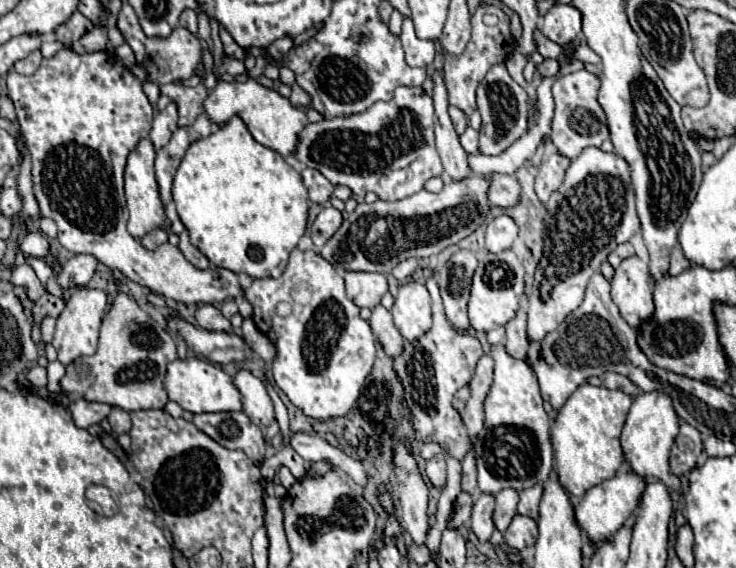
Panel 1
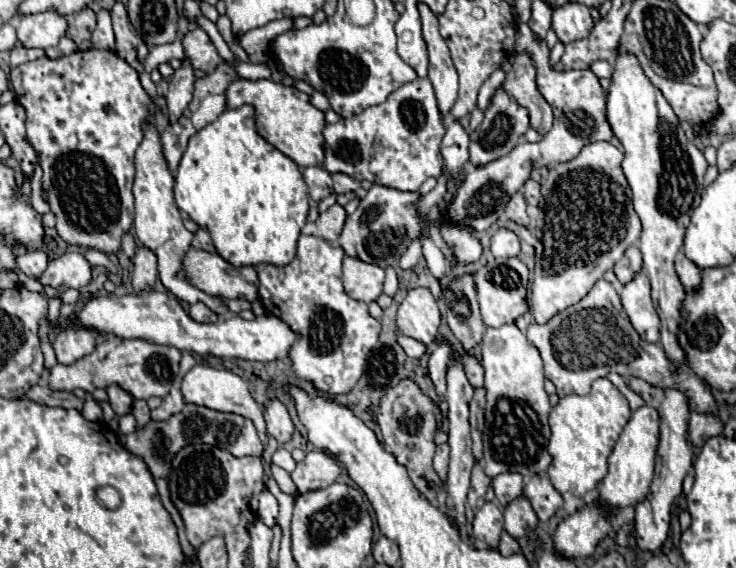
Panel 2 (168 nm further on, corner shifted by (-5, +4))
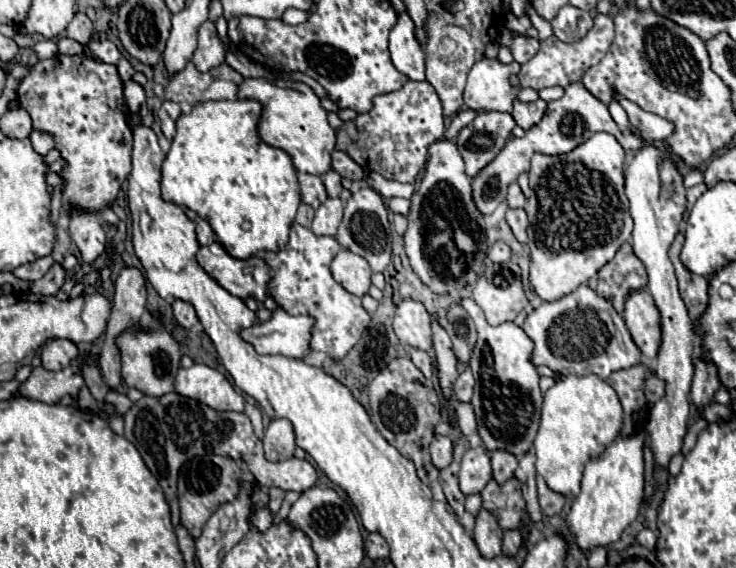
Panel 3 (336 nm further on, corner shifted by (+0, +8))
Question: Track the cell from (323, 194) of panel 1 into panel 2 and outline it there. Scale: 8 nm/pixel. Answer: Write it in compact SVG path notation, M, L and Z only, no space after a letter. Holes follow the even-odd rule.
M320 165L306 167L304 169L304 181L306 181L306 185L310 189L310 197L314 201L320 201L332 193L332 175Z

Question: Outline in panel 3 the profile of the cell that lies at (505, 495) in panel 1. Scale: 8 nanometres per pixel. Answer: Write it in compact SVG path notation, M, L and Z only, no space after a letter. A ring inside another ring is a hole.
M495 451L495 453L491 453L491 465L493 465L493 479L497 483L503 483L513 477L513 473L517 469L517 457L513 453Z

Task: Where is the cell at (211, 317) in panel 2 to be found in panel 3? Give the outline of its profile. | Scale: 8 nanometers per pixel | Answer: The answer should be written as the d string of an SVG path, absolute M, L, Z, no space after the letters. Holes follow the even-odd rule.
M175 299L175 301L173 301L173 317L175 317L175 321L177 321L181 327L185 327L185 329L191 329L193 325L199 323L193 305L191 305L191 303L185 303L185 301L181 301L181 299Z

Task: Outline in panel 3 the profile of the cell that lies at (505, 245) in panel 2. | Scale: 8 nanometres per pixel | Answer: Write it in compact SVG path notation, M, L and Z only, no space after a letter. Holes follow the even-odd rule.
M497 241L497 243L489 249L487 257L489 257L493 263L505 263L505 261L511 259L511 249L509 249L509 245Z

